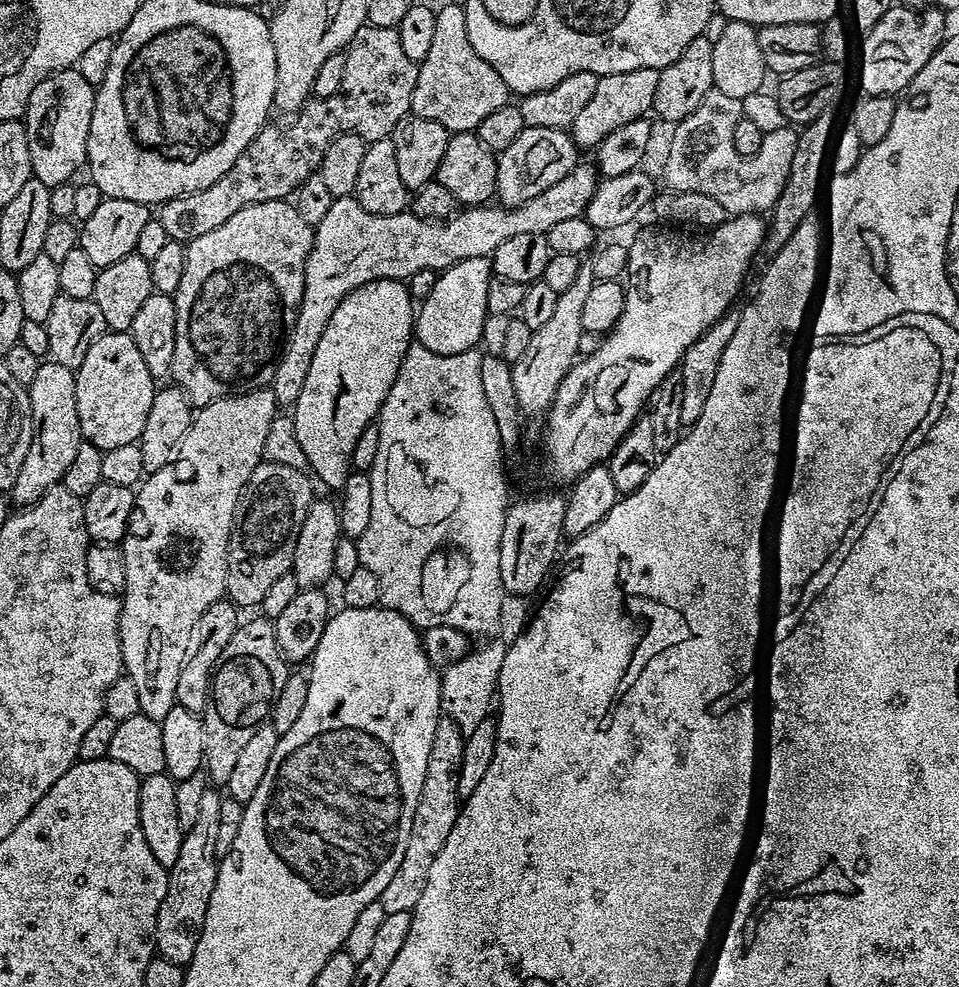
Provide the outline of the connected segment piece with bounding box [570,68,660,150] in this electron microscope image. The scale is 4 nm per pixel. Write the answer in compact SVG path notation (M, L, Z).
M660 69L630 70L622 74L601 76L598 86L594 86L594 95L586 102L584 109L574 118L570 129L572 143L577 149L595 149L607 136L614 134L618 126L626 126L626 122L647 117L652 112L654 90L658 90Z

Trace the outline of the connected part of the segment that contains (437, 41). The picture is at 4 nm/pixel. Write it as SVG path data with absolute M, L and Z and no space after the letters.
M442 6L435 9L435 13L434 40L424 60L418 64L418 82L414 86L412 95L411 115L430 118L434 122L438 122L450 134L475 132L482 122L482 118L487 118L492 111L499 110L500 107L510 103L508 87L506 82L502 82L498 70L494 70L494 66L490 66L490 62L486 62L486 58L482 58L478 54L478 50L474 50L474 46L470 46L470 34L466 30L464 6Z

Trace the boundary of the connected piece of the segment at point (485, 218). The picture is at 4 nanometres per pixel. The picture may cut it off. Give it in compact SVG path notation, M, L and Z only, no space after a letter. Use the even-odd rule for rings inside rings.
M578 162L566 174L566 178L562 178L558 182L554 182L554 186L546 186L546 190L542 190L542 194L537 194L535 198L530 198L530 202L522 202L522 206L517 208L505 208L503 206L468 206L463 210L457 211L455 214L448 217L447 220L421 220L420 217L414 215L410 210L405 210L400 213L390 214L383 216L382 214L372 214L364 210L359 202L356 201L351 195L343 196L340 199L333 199L332 205L326 212L325 216L317 219L314 224L314 235L312 237L312 249L308 255L306 262L306 270L304 271L304 289L302 290L302 302L298 314L294 318L294 326L288 331L288 339L284 341L284 350L280 354L280 359L276 361L276 369L274 370L274 378L271 382L271 390L276 399L277 405L295 406L298 402L298 394L302 394L302 385L306 383L306 373L310 370L310 361L314 358L314 350L318 346L318 338L322 338L322 330L326 330L326 322L330 322L330 314L334 314L334 310L338 310L338 306L342 302L342 298L346 298L346 294L350 294L354 290L358 290L358 286L366 286L366 282L374 282L375 280L403 280L407 281L408 278L418 271L422 270L443 270L457 264L459 260L466 258L478 258L479 256L491 257L494 250L498 250L498 246L502 246L502 242L506 242L506 238L514 238L514 234L545 234L552 226L557 225L558 222L565 221L566 218L578 218L584 215L584 210L590 198L594 196L594 190L598 183L598 172L595 167L592 168L584 162Z

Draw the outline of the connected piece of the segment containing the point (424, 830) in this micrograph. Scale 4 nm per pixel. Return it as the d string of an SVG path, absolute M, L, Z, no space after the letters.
M441 715L434 730L434 746L430 746L430 758L426 762L426 782L422 782L422 794L414 810L410 838L406 838L406 854L402 854L402 862L398 862L394 878L390 878L378 901L385 913L411 913L418 898L422 898L422 890L426 890L426 878L430 874L430 866L434 866L434 858L438 858L438 850L442 850L442 846L446 846L446 838L450 838L450 830L462 803L461 796L456 793L456 773L462 762L464 737L465 733L449 716Z

